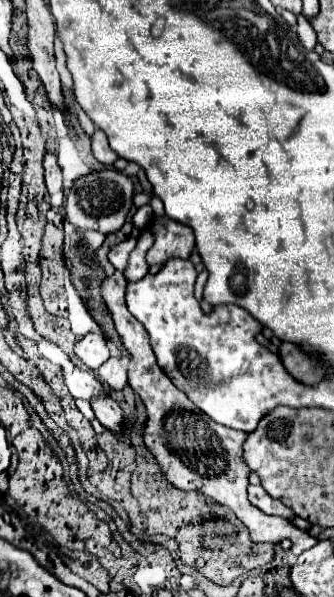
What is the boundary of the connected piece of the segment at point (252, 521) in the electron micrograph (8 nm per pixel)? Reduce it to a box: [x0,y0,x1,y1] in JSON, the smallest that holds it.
[109,271,317,555]

